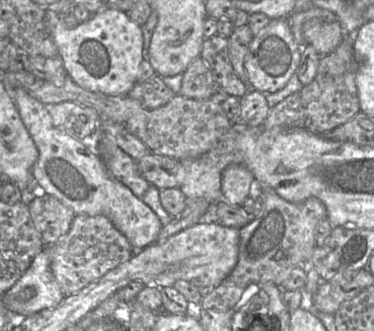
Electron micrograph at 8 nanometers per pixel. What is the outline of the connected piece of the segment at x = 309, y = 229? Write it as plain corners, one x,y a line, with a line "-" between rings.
257,187
257,193
264,195
265,209
260,217
240,229
238,261
227,280
238,285
271,282
280,287
280,283
294,267
307,264
316,246
316,226
321,220
327,219
327,210
325,205
314,197
292,203
271,188

